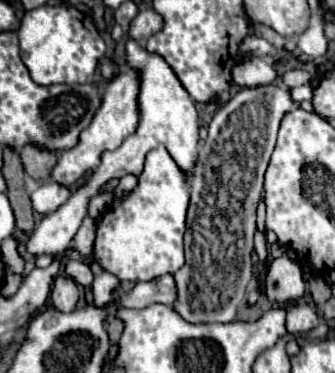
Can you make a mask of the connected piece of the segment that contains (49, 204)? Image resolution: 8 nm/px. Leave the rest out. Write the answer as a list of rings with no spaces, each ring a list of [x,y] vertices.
[[[43,182],[31,190],[33,208],[43,216],[55,212],[67,198],[69,198],[69,188],[63,188],[61,184]]]

